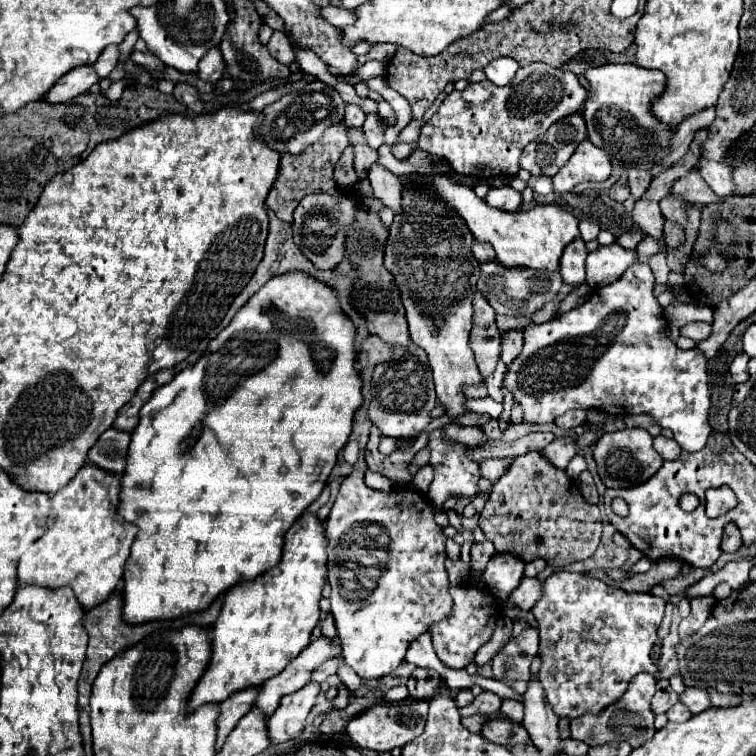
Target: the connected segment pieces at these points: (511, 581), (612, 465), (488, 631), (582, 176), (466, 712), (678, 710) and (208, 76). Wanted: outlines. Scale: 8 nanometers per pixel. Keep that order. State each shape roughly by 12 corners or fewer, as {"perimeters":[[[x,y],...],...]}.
{"perimeters":[[[510,551],[494,553],[486,587],[500,601],[522,581],[524,565]],[[644,429],[604,433],[594,447],[602,483],[636,487],[664,463]],[[476,579],[450,585],[430,627],[438,659],[466,669],[490,641],[500,601]],[[584,139],[552,177],[566,193],[582,181],[606,181],[610,155]],[[490,691],[478,695],[461,717],[494,715],[502,699]],[[676,703],[666,715],[682,723],[692,717],[684,703]],[[210,49],[198,65],[198,77],[218,83],[224,73],[220,51]]]}

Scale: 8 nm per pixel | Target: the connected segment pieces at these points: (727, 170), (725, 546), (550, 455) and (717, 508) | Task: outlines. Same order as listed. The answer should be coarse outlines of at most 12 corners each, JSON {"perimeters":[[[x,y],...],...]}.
{"perimeters":[[[702,161],[700,175],[718,197],[736,193],[732,167]],[[734,523],[724,529],[722,551],[736,553],[742,547],[742,539]],[[570,437],[554,439],[542,455],[558,469],[566,469],[576,455]],[[726,485],[706,493],[706,515],[720,517],[738,499]]]}

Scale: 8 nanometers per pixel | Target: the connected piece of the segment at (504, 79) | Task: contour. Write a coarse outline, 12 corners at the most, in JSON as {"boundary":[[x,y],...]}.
{"boundary":[[500,57],[484,69],[494,85],[506,85],[514,79],[518,63]]}

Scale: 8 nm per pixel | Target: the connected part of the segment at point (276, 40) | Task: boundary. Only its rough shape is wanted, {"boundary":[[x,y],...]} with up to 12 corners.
{"boundary":[[274,31],[268,47],[282,65],[296,61],[294,49],[282,31]]}

